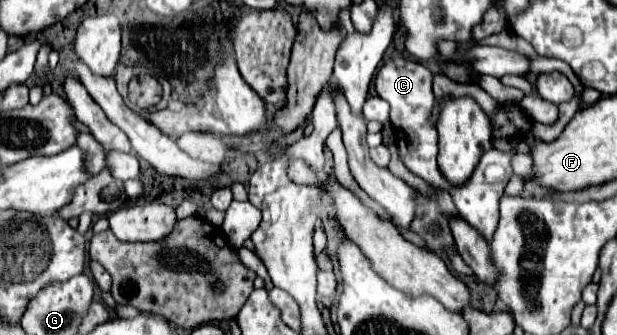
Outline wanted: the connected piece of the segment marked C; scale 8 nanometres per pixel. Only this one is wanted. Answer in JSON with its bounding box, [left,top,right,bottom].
[377,60,443,186]

